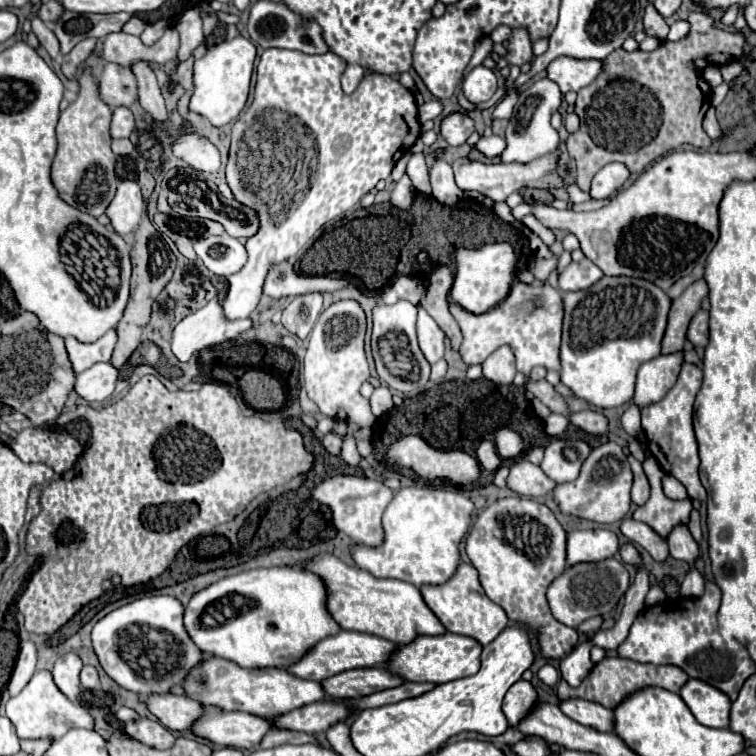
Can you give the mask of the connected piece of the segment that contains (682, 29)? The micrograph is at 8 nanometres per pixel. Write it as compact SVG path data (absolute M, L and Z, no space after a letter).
M682 19L674 21L670 25L670 31L674 31L674 35L672 35L672 39L668 37L668 41L680 41L680 39L684 39L688 35L688 21L682 21Z

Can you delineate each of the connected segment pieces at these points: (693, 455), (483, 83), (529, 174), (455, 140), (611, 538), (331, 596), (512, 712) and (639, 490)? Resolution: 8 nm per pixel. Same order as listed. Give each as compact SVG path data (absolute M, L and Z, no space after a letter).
M684 363L676 385L666 393L666 397L642 409L642 429L646 433L648 451L656 457L664 473L676 477L688 489L688 495L694 501L706 501L706 489L702 487L698 477L700 459L698 459L698 443L692 427L694 399L700 385L702 385L702 369L698 369L696 365Z
M478 65L474 67L462 81L462 93L468 101L472 103L484 103L488 101L494 93L496 93L496 87L498 87L498 79L494 75L492 69L484 67L484 65Z
M560 149L552 151L550 155L544 155L542 159L532 161L530 165L518 165L518 163L478 163L478 161L470 161L470 159L456 159L452 163L454 175L456 175L456 185L464 191L476 189L480 193L484 193L486 197L490 197L492 201L506 201L506 197L522 187L538 187L538 189L564 189L566 187L566 179L562 177L562 173L558 171L558 161L560 161Z
M450 113L440 123L440 135L448 141L448 145L466 143L468 135L474 131L474 121L466 113Z
M610 529L572 531L568 535L568 565L582 561L602 561L618 553L618 537Z
M330 553L318 555L312 563L304 565L320 575L328 589L328 611L342 629L370 633L388 639L396 645L408 645L420 635L444 635L446 627L424 603L420 589L400 579L376 579L368 571L350 567Z
M520 679L518 683L514 683L506 693L502 705L510 727L518 727L518 723L534 709L536 703L538 703L538 695L528 681Z
M632 455L628 457L628 461L630 461L632 473L634 473L632 501L634 501L636 505L642 505L642 503L646 503L646 501L648 501L648 497L650 497L650 485L648 485L648 479L646 479L644 471L642 471L642 463L640 463L640 461L636 461Z

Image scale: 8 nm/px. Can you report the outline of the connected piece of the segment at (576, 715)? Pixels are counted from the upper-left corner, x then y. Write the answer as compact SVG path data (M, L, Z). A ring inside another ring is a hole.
M568 699L560 703L560 709L564 715L568 715L580 725L592 727L602 733L614 731L614 713L598 703L584 701L584 699Z

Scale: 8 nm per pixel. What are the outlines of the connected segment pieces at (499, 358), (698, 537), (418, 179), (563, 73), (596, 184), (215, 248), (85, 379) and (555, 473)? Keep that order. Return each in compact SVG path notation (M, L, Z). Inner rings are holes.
M510 345L498 347L484 363L482 363L482 373L486 379L500 383L500 385L510 385L514 375L516 375L516 363L514 363L514 353L510 351Z
M693 509L691 512L688 527L695 541L699 544L702 540L702 530L700 524L700 515L695 509Z
M416 153L410 157L408 161L408 169L406 169L408 177L412 179L412 185L418 193L430 195L430 181L428 181L428 167L426 167L426 159L422 153Z
M558 57L548 65L548 77L560 85L562 93L580 91L590 85L602 71L602 61L598 59L570 59Z
M610 163L600 169L592 181L590 195L592 199L606 199L612 197L622 189L622 185L630 179L630 169L624 163Z
M214 235L208 239L200 239L194 249L204 261L204 265L220 277L228 277L240 271L248 259L246 247L230 235Z
M110 361L96 363L94 367L78 373L74 391L86 401L104 401L114 393L116 379L118 369Z
M554 439L544 449L544 459L540 463L542 471L556 483L574 481L580 473L582 463L590 455L590 445L586 441Z

